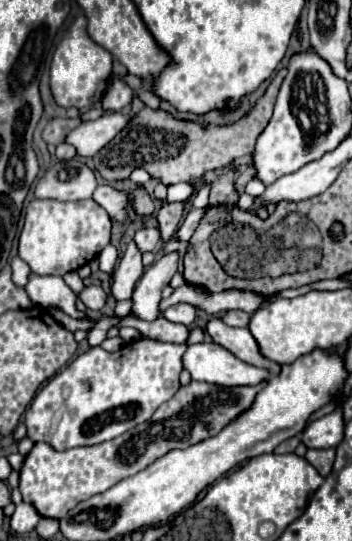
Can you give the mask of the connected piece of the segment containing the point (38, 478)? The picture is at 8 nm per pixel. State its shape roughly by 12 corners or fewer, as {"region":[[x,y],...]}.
{"region":[[193,380],[115,440],[35,444],[19,490],[41,516],[219,434],[265,388]]}

